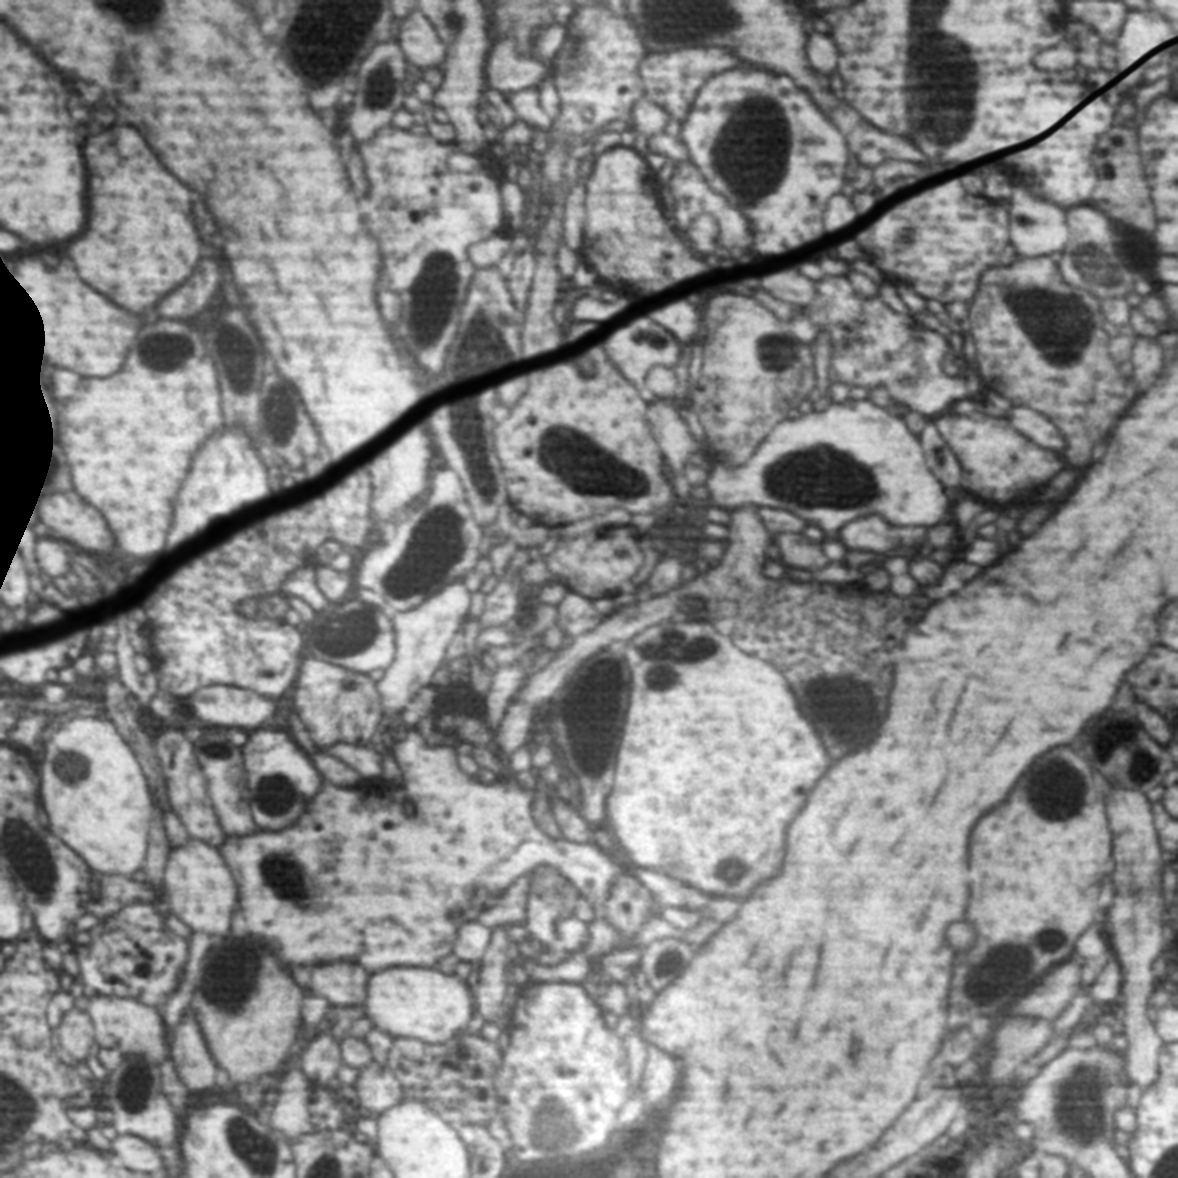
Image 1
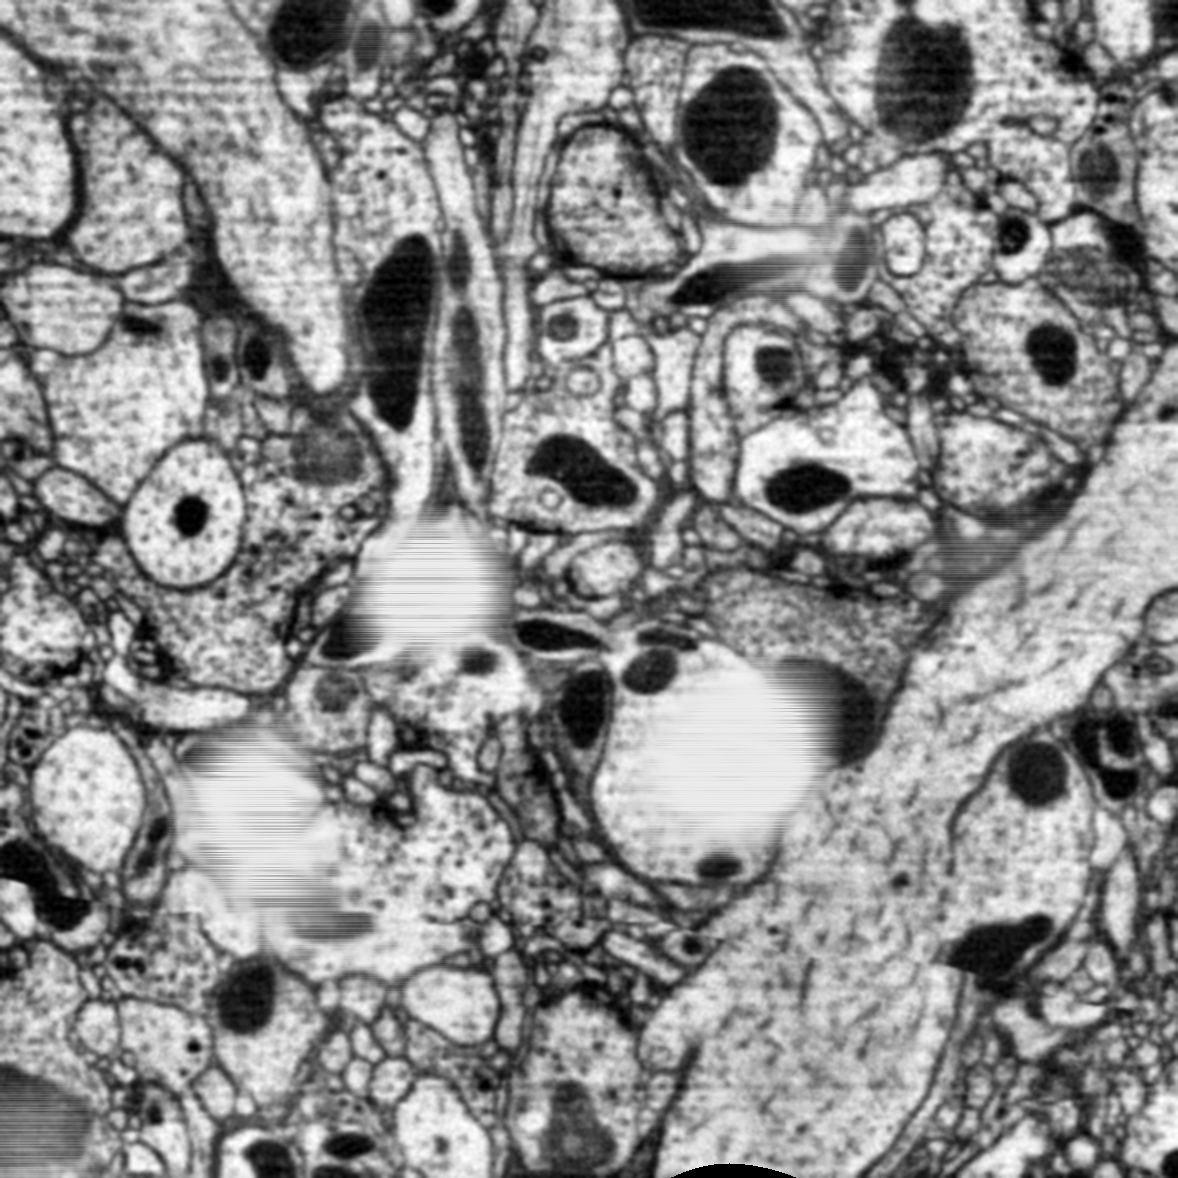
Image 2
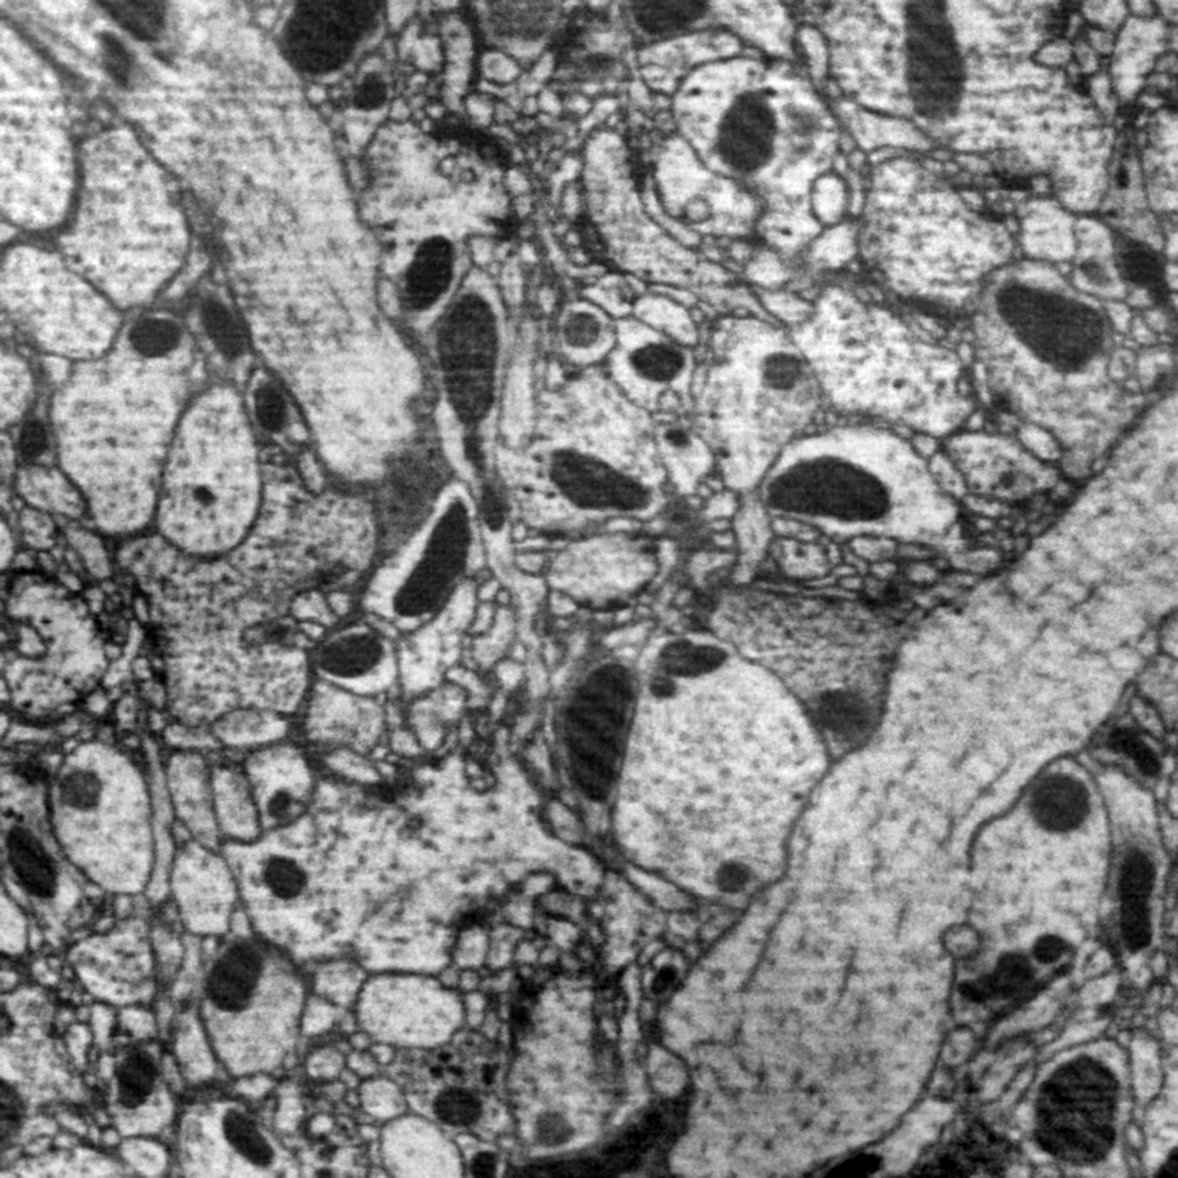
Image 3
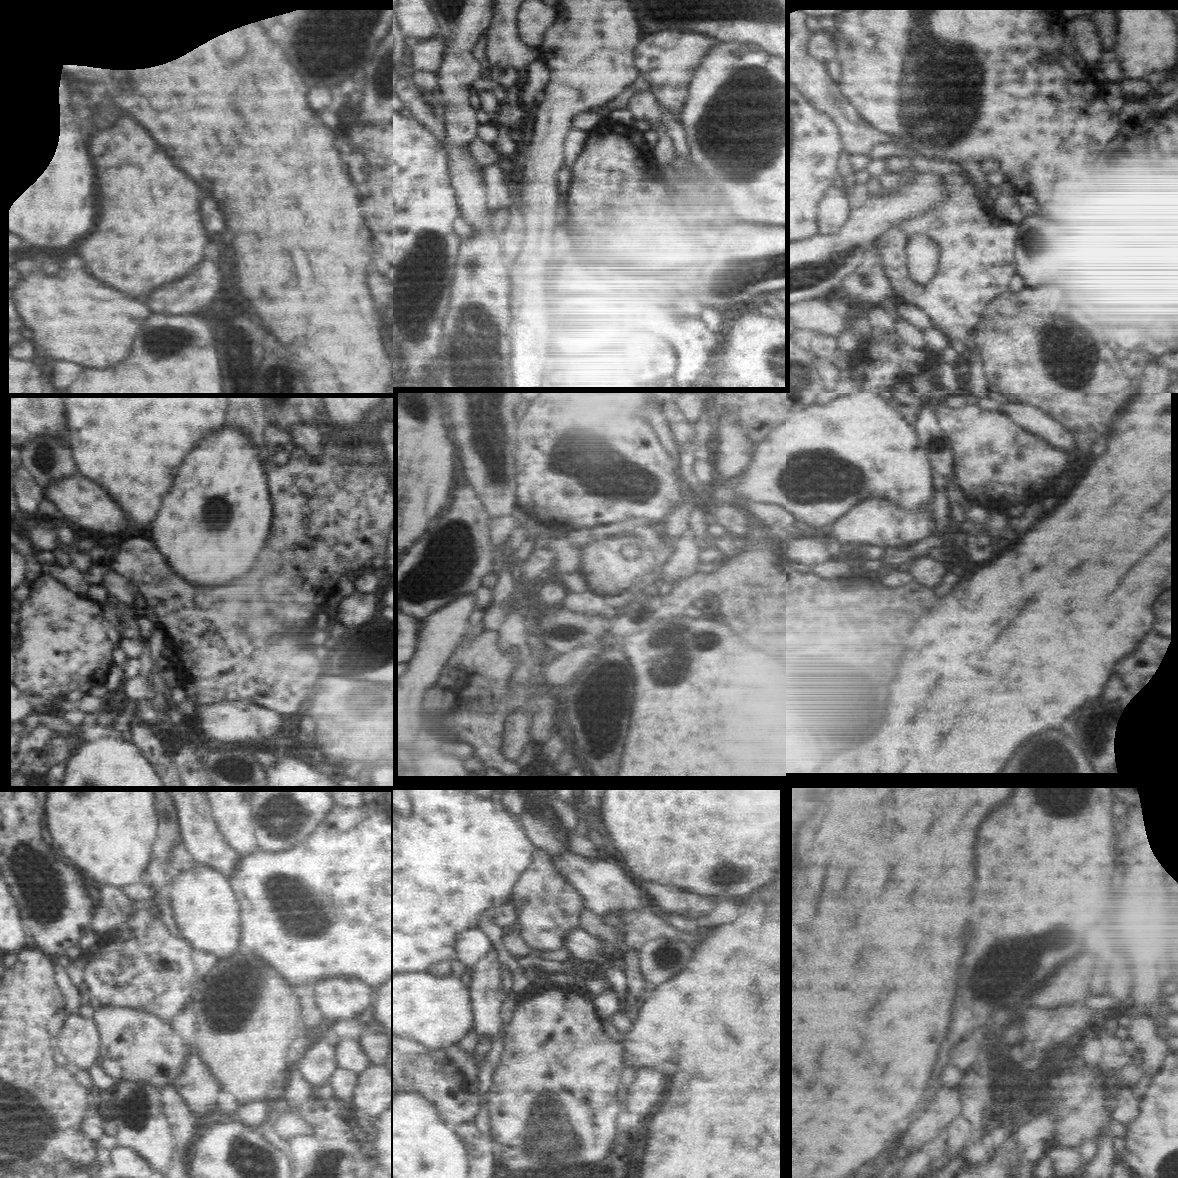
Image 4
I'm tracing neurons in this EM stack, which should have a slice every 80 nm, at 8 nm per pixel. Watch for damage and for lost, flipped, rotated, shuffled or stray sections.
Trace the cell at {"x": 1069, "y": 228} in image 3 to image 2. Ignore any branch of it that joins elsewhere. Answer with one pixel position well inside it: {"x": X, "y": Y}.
{"x": 1021, "y": 239}

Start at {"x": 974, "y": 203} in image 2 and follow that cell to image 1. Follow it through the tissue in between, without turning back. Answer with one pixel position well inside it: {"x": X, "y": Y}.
{"x": 926, "y": 232}

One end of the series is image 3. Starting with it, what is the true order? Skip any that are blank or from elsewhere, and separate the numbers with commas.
3, 1, 4, 2

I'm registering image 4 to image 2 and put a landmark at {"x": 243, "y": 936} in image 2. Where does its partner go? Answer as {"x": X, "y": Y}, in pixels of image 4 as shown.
{"x": 225, "y": 940}

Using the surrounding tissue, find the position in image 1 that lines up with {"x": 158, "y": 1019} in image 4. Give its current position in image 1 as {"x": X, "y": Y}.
{"x": 158, "y": 1007}

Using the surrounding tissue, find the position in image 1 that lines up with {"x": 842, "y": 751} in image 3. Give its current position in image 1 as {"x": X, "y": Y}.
{"x": 840, "y": 747}

